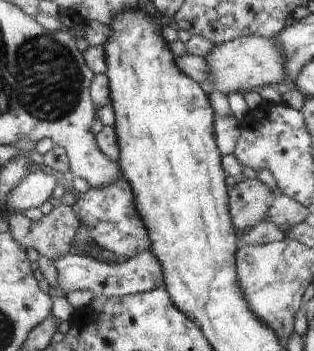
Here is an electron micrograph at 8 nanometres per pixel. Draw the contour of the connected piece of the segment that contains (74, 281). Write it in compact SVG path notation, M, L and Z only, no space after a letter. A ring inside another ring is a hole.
M153 251L142 252L113 265L82 254L65 254L61 260L54 262L54 266L58 271L57 283L63 297L69 292L81 290L90 290L96 296L118 297L165 288L165 272Z

